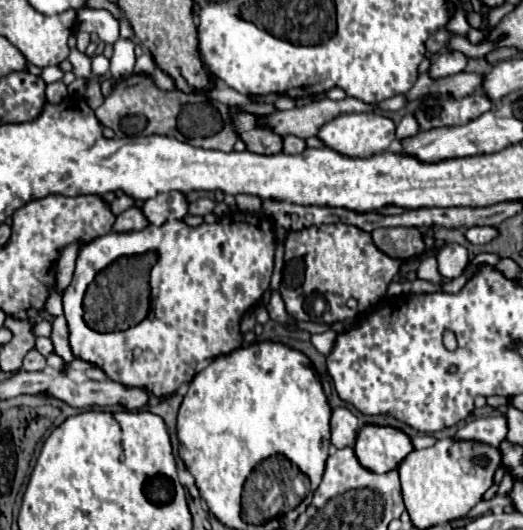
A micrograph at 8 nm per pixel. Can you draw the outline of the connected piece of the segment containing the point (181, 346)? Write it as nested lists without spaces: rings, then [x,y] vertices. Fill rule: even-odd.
[[[232,212],[214,224],[196,228],[176,220],[162,226],[148,224],[144,230],[128,234],[108,232],[90,240],[78,250],[74,278],[62,292],[74,356],[94,362],[124,386],[146,388],[152,396],[174,392],[182,382],[192,380],[196,364],[240,348],[240,320],[268,290],[274,270],[274,248],[274,224],[264,216],[244,212]],[[150,250],[158,254],[158,262],[150,272],[154,313],[126,332],[90,332],[82,320],[82,296],[90,280],[118,256]]]

